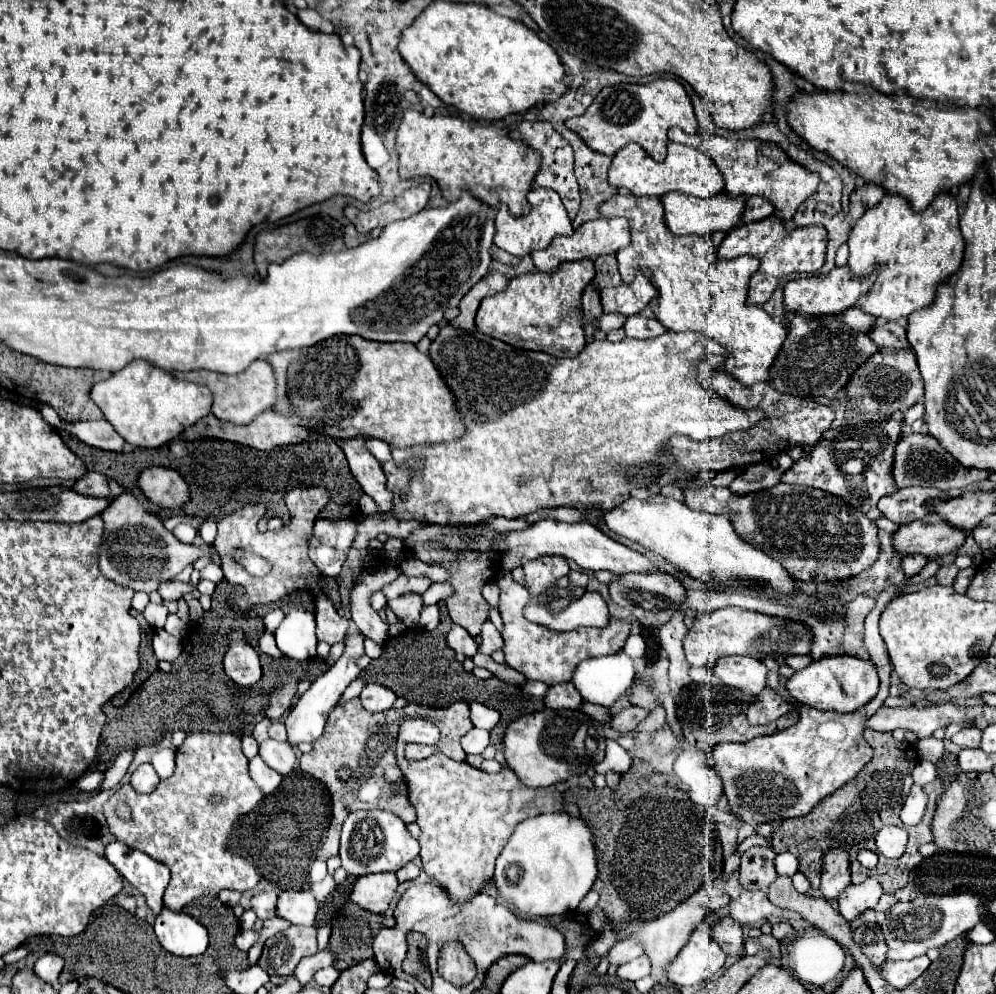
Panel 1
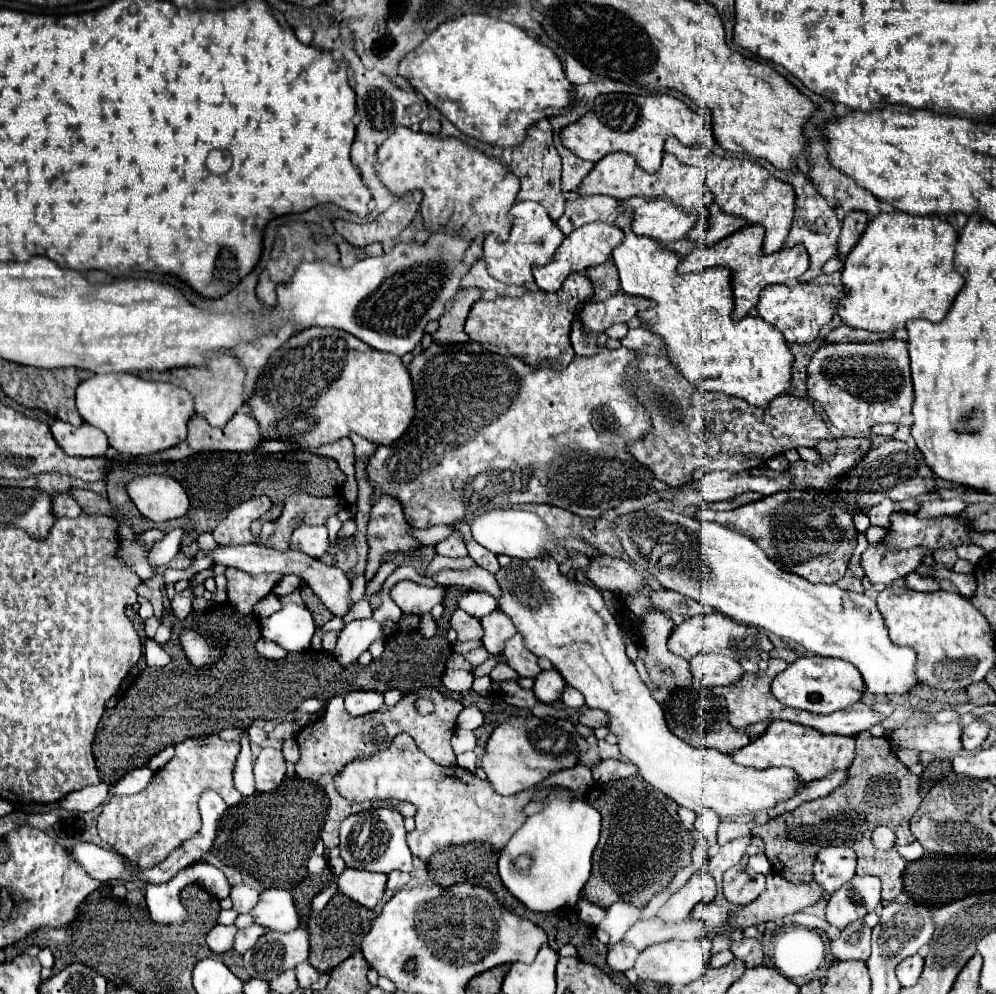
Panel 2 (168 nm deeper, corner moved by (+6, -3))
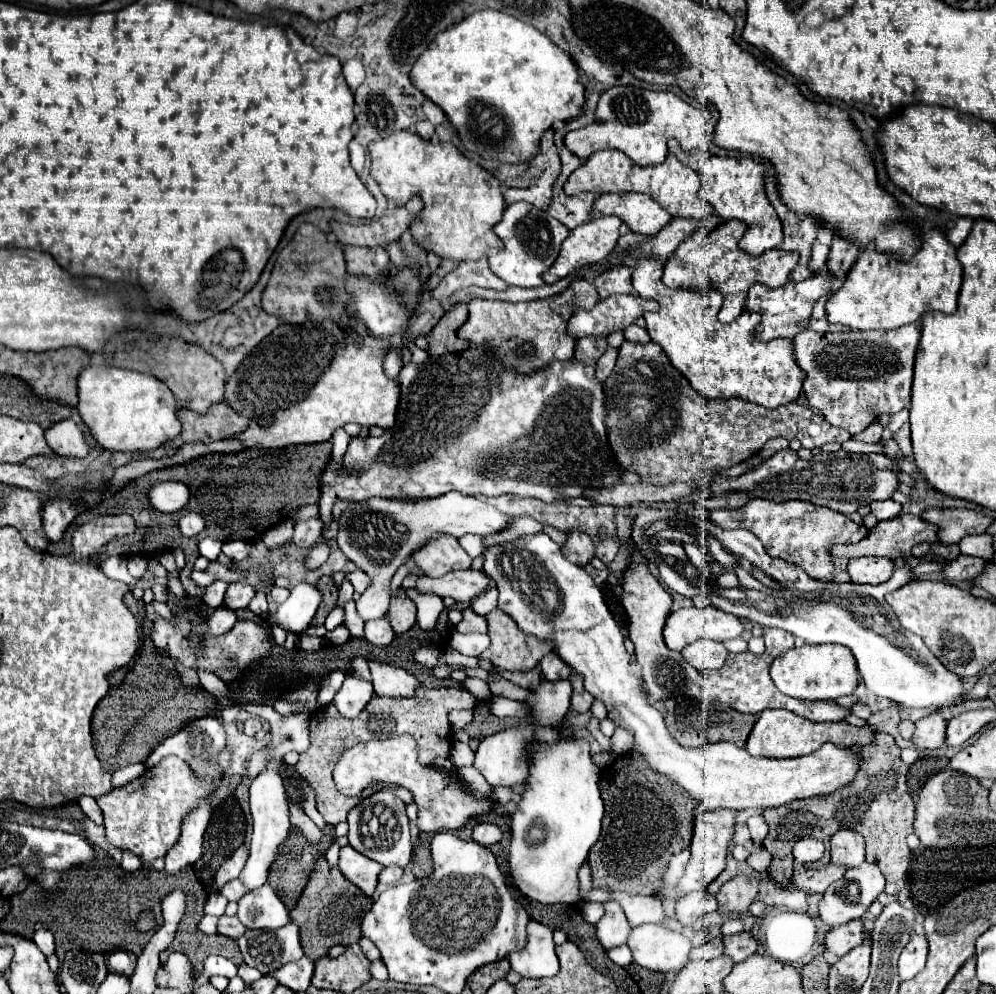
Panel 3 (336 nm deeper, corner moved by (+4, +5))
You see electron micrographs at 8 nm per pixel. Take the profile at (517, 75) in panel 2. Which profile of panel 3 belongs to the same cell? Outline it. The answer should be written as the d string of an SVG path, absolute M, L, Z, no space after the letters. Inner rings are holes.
M493 9L477 11L459 25L439 33L413 65L411 81L443 109L467 151L511 165L533 159L541 135L551 129L553 121L575 119L585 105L585 87L579 83L579 69L573 59L533 25Z

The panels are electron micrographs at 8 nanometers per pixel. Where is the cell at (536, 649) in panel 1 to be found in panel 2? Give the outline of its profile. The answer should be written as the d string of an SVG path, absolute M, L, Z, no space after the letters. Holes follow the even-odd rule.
M515 635L505 643L505 649L501 653L505 657L505 663L519 673L519 677L537 677L543 669L539 667L539 657L531 655L523 643L523 635Z

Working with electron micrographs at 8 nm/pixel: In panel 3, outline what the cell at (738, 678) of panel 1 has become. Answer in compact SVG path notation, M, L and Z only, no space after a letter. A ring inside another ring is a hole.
M699 639L695 643L691 643L689 647L681 649L683 659L693 665L695 669L703 671L703 669L719 669L725 665L727 659L727 649L711 639Z

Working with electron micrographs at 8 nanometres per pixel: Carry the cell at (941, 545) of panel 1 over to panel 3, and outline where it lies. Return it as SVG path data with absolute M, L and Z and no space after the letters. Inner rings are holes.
M847 565L847 573L853 583L879 585L893 575L893 565Z

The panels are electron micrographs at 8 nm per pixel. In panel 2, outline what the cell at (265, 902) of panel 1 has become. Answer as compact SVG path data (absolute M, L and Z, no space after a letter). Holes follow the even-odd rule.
M235 885L231 887L231 901L233 901L233 909L237 913L251 913L251 907L255 907L255 903L259 901L259 891L251 889L249 885Z

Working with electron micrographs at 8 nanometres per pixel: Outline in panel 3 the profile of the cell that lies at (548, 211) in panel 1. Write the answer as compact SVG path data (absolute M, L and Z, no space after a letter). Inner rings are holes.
M513 203L505 209L503 219L495 225L495 235L503 241L503 249L489 255L491 271L507 285L515 287L539 287L541 275L555 263L561 243L567 239L569 229L553 219L547 211L541 211L529 203Z

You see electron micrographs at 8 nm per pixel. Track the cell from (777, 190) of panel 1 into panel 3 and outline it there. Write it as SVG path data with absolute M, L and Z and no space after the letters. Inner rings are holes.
M669 139L669 153L699 173L699 177L701 177L699 199L709 201L713 205L713 211L721 219L739 219L739 221L747 223L749 231L745 231L745 235L739 241L739 247L745 253L759 257L761 253L781 245L783 227L781 227L781 221L779 221L775 209L771 207L771 203L765 197L765 189L763 189L765 167L761 163L757 163L753 159L717 157L711 153L683 153L675 139Z

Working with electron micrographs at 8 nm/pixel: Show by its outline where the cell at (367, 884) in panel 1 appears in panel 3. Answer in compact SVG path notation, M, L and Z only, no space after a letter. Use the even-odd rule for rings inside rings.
M345 845L345 847L341 847L341 853L339 853L339 869L365 895L373 895L375 885L377 885L377 877L381 873L383 865L367 859L359 851L353 851L353 847Z

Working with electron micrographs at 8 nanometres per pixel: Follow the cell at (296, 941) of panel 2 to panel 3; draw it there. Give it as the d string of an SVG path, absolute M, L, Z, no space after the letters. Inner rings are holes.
M287 923L277 931L245 931L245 935L237 939L237 945L245 963L265 975L303 957L299 927L295 923Z

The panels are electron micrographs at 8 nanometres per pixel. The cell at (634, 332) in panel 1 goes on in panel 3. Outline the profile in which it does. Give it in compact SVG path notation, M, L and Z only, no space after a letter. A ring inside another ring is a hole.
M623 341L617 357L617 365L603 383L605 389L605 425L609 427L609 447L617 459L621 471L635 471L641 475L643 483L649 485L671 485L679 481L705 481L723 469L729 469L755 453L761 447L781 435L785 439L797 439L805 449L815 449L825 443L845 443L851 435L845 429L829 425L821 415L813 413L809 407L797 401L781 405L777 409L765 409L761 405L749 403L745 399L705 399L701 397L689 381L673 369L667 355L653 341L639 345Z

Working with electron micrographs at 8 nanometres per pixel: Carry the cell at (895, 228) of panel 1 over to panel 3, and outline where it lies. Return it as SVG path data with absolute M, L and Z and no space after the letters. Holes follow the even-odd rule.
M937 229L923 233L921 249L911 261L899 261L891 253L879 253L875 247L867 247L859 253L857 263L847 273L841 289L829 297L825 311L829 323L839 323L853 331L867 329L897 329L919 321L929 311L955 313L957 297L961 289L963 267L955 257L955 247Z

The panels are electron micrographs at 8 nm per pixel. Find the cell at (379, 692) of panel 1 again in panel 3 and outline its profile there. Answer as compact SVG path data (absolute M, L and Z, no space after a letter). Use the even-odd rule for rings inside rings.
M347 677L341 685L341 689L335 693L333 697L333 705L337 707L337 711L343 715L343 717L357 717L365 705L373 699L375 691L373 691L373 685L369 681L361 681L361 679L355 679L355 677Z

